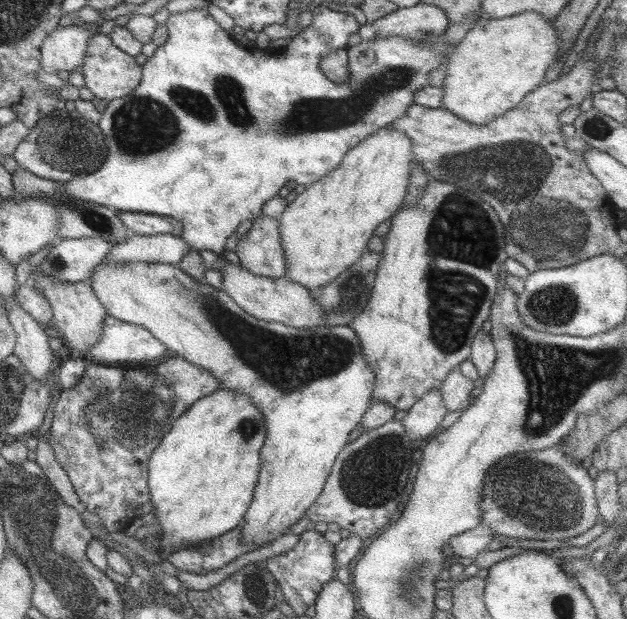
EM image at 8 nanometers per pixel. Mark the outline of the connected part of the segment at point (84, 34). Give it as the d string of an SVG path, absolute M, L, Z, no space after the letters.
M70 24L52 30L42 42L40 69L45 73L79 70L92 33L85 24Z

